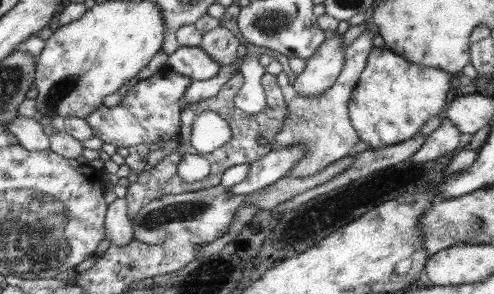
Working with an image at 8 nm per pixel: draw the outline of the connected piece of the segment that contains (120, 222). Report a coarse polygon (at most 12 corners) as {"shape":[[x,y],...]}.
{"shape":[[124,198],[109,204],[106,238],[117,247],[134,240]]}

